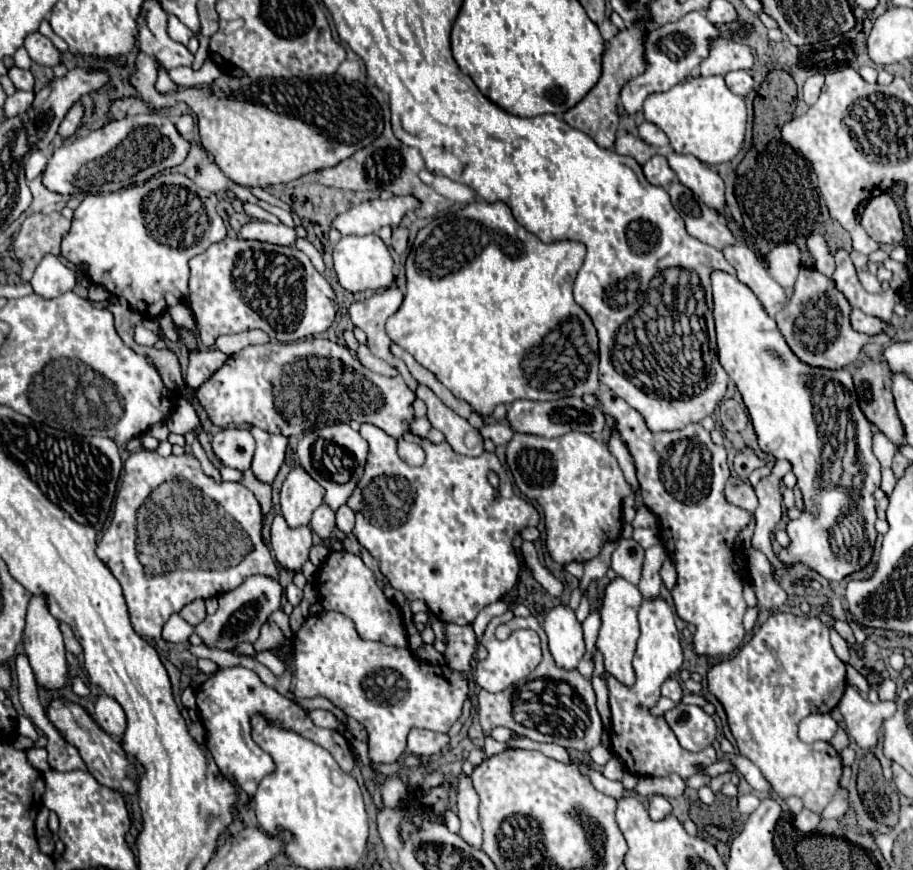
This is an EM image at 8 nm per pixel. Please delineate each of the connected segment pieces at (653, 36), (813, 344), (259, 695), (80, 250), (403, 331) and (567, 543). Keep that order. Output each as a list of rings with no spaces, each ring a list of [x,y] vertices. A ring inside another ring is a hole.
[[[690,12],[684,18],[680,18],[678,22],[656,26],[656,28],[652,26],[648,32],[648,40],[646,40],[648,68],[644,74],[640,74],[624,84],[624,88],[620,92],[620,102],[622,102],[624,110],[628,114],[640,112],[646,96],[650,96],[654,92],[666,92],[672,86],[680,84],[684,78],[688,78],[692,72],[696,72],[698,64],[708,56],[708,38],[718,38],[718,36],[720,36],[718,28],[712,22],[708,22],[704,12]],[[664,50],[672,50],[672,58]]]
[[[802,266],[794,294],[788,300],[788,306],[784,306],[780,314],[776,314],[776,322],[788,346],[802,362],[836,370],[856,362],[862,348],[872,342],[868,334],[860,334],[852,328],[850,312],[850,302],[844,298],[844,294],[840,294],[840,290],[836,290],[836,286],[832,286],[832,278],[820,274],[814,268]]]
[[[232,666],[220,670],[216,676],[206,680],[196,693],[196,704],[202,718],[202,724],[206,728],[206,748],[214,756],[220,772],[224,776],[232,776],[236,786],[248,794],[248,798],[254,796],[260,780],[274,770],[274,760],[270,754],[266,754],[250,736],[250,716],[260,712],[270,720],[276,720],[280,726],[292,726],[294,732],[302,736],[310,736],[312,742],[326,748],[334,760],[340,764],[344,772],[350,772],[354,766],[354,754],[348,748],[348,742],[344,736],[340,736],[336,730],[316,728],[310,720],[308,712],[302,710],[296,702],[288,700],[274,688],[266,686],[256,672],[244,668],[244,666]]]
[[[178,172],[154,176],[148,182],[134,184],[118,192],[86,194],[74,210],[70,232],[62,240],[62,256],[72,264],[86,264],[94,284],[104,284],[110,294],[124,296],[144,318],[158,318],[166,310],[164,292],[170,290],[178,300],[186,300],[190,276],[188,260],[202,254],[210,244],[226,238],[226,224],[218,216],[216,204],[216,194],[200,190],[190,178]]]
[[[472,202],[464,206],[462,210],[448,212],[436,220],[432,220],[428,226],[424,226],[406,258],[406,296],[396,314],[392,314],[386,322],[386,334],[394,344],[410,352],[424,368],[436,374],[436,378],[460,400],[466,400],[478,414],[490,416],[496,404],[508,404],[518,398],[528,398],[528,400],[558,400],[566,396],[582,396],[582,394],[598,394],[598,334],[596,328],[590,320],[590,316],[584,312],[582,306],[576,304],[572,296],[572,284],[574,278],[584,262],[586,256],[586,246],[582,242],[572,242],[572,240],[562,240],[562,242],[552,242],[544,244],[536,236],[528,236],[528,232],[514,220],[510,208],[504,202]]]
[[[568,432],[560,438],[542,438],[532,434],[514,434],[514,438],[506,446],[506,462],[512,472],[512,478],[518,490],[536,500],[544,510],[546,522],[546,548],[554,562],[588,562],[596,558],[604,544],[616,542],[622,538],[622,500],[630,496],[632,488],[626,482],[618,460],[610,454],[608,446],[590,434],[584,432]]]

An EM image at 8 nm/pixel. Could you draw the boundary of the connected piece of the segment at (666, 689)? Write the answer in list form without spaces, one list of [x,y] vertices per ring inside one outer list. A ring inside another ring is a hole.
[[[668,678],[668,680],[664,682],[664,686],[662,686],[662,696],[670,698],[674,704],[678,704],[678,702],[680,702],[682,694],[684,694],[682,684],[680,684],[676,678]]]

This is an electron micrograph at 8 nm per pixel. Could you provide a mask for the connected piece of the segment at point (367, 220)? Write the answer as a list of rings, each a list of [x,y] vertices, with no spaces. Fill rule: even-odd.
[[[410,194],[392,196],[388,200],[370,200],[336,216],[332,226],[342,236],[376,234],[384,226],[396,228],[408,212],[416,210],[416,206],[420,206],[420,202],[416,202],[416,198],[412,198]]]

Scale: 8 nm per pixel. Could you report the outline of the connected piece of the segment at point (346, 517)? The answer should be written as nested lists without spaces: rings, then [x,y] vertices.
[[[346,504],[336,512],[336,528],[344,534],[350,534],[354,530],[354,512]]]

